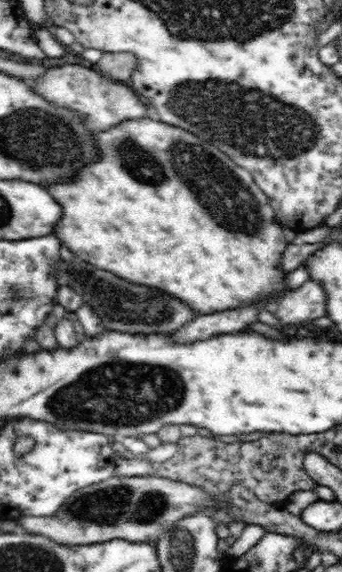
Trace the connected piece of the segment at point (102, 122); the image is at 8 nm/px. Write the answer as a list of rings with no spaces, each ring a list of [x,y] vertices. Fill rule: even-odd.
[[[64,65],[64,67],[52,67],[46,71],[46,75],[34,85],[32,81],[32,87],[44,97],[48,99],[50,103],[58,105],[58,107],[68,107],[68,109],[74,109],[78,111],[80,115],[84,115],[86,119],[86,125],[88,129],[94,129],[94,131],[106,131],[118,123],[124,123],[124,121],[130,121],[130,119],[142,119],[142,117],[149,117],[150,109],[146,109],[146,105],[132,93],[132,89],[124,87],[124,85],[118,85],[118,83],[112,83],[111,78],[107,78],[98,73],[96,69],[80,67],[80,65]]]

